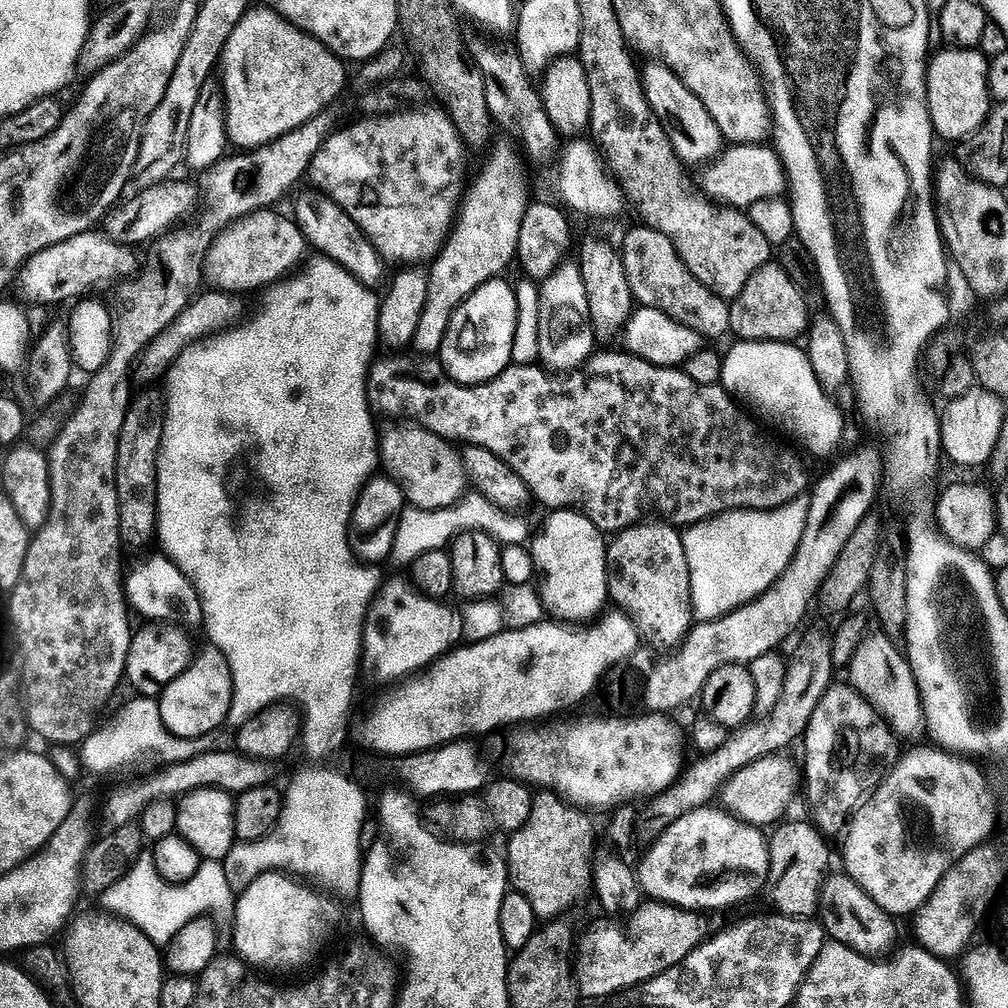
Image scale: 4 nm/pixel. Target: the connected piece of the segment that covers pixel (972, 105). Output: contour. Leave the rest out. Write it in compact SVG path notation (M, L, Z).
M945 49L928 61L928 116L939 139L964 142L988 121L988 113L994 108L988 93L989 57L979 50Z

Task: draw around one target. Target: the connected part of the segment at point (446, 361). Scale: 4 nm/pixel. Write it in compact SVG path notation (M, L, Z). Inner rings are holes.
M497 278L486 282L470 298L464 300L464 305L456 309L450 326L446 330L446 338L442 342L438 359L444 365L449 380L458 384L487 384L495 376L500 376L513 363L512 351L516 334L516 293L513 285L507 284L507 279Z

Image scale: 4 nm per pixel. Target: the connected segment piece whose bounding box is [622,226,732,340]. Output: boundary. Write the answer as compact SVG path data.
M639 227L626 233L622 243L626 278L630 282L633 301L646 308L657 308L701 338L709 336L716 340L719 336L727 337L732 327L731 307L687 268L670 237L656 228Z

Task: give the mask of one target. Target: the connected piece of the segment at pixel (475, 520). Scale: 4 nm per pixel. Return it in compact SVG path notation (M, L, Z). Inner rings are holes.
M465 495L459 504L453 504L450 508L440 508L436 512L417 515L417 520L405 519L402 524L402 531L392 547L391 559L393 561L400 560L404 555L412 558L422 552L438 550L439 548L447 549L461 530L483 529L485 527L484 519L487 516L486 531L489 536L495 538L501 545L523 545L529 539L528 524L520 517L522 515L497 508L493 503L489 503L483 498L477 499L475 495L472 495L473 497L471 495ZM475 499L478 501L477 504Z

